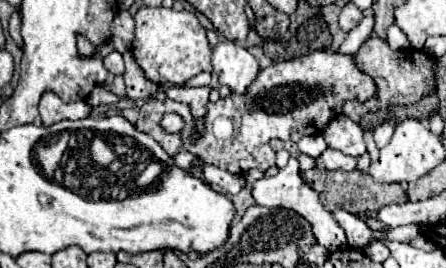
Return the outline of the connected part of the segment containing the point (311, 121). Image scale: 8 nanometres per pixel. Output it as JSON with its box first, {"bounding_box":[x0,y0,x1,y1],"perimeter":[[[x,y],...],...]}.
{"bounding_box":[137,52,377,174],"perimeter":[[[313,52],[309,56],[275,62],[261,70],[259,78],[251,84],[249,92],[239,96],[231,94],[215,104],[215,114],[205,122],[203,134],[191,140],[195,120],[187,114],[187,104],[169,98],[149,98],[139,110],[137,130],[149,134],[161,142],[161,118],[167,112],[177,112],[185,120],[181,138],[185,150],[191,150],[207,164],[219,166],[231,174],[245,174],[251,168],[267,170],[275,164],[275,152],[269,148],[271,138],[299,142],[303,136],[317,136],[325,130],[325,124],[339,116],[347,100],[371,100],[377,94],[377,86],[371,76],[365,76],[357,68],[355,56],[339,52]]]}

